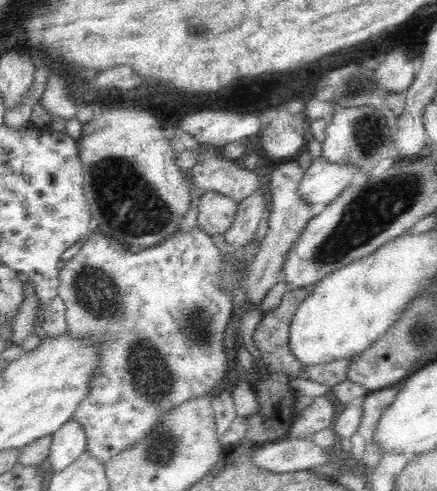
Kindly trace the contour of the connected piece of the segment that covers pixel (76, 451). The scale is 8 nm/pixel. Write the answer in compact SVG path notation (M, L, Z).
M73 418L64 422L64 424L52 435L52 446L49 452L48 464L50 464L50 474L64 470L72 462L80 458L84 452L84 429L73 420Z

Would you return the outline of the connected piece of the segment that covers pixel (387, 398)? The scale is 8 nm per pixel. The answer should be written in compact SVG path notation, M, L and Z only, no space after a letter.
M402 383L396 384L396 386L388 386L388 388L382 388L382 390L369 392L365 396L357 433L364 438L367 444L373 442L376 423L386 408L392 404L392 401L396 398L396 393L400 390L401 386Z

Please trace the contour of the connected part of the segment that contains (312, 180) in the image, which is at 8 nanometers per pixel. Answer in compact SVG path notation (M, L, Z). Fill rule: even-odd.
M323 156L313 158L299 182L297 193L311 204L330 205L358 174L355 164L332 164Z

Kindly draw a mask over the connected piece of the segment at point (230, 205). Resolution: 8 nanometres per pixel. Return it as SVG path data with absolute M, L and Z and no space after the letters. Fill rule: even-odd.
M207 190L198 201L197 227L208 236L224 234L237 216L239 204L229 196Z

